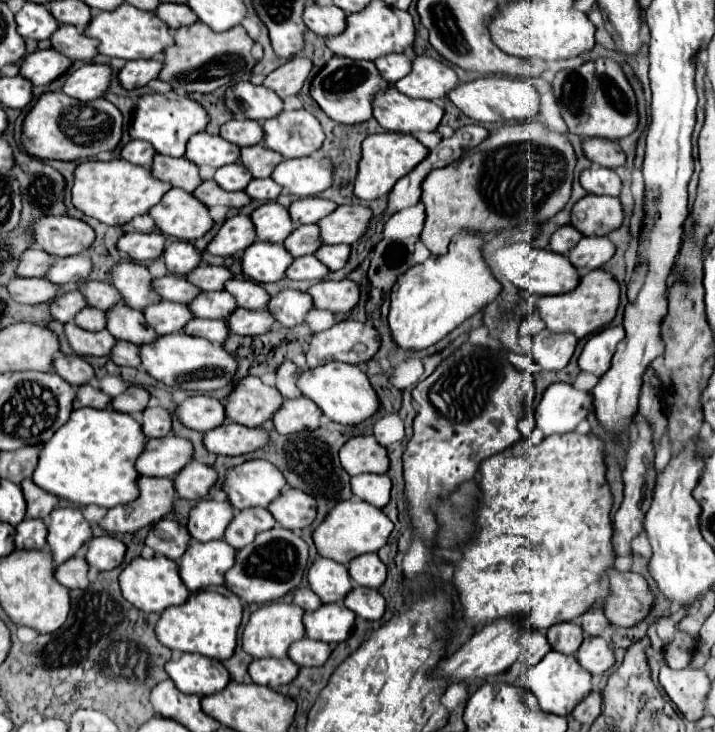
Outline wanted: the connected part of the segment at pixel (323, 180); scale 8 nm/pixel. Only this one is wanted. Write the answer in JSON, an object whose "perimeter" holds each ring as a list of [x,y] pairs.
{"perimeter":[[[312,155],[284,159],[272,173],[272,179],[290,195],[312,197],[332,185],[332,161]]]}

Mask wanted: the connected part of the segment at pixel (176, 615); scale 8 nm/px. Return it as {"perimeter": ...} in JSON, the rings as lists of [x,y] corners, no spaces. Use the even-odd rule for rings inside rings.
{"perimeter":[[[208,587],[192,593],[184,605],[168,607],[156,625],[156,635],[162,645],[182,653],[200,653],[210,659],[226,661],[232,657],[238,641],[238,627],[242,623],[242,603],[230,589]]]}

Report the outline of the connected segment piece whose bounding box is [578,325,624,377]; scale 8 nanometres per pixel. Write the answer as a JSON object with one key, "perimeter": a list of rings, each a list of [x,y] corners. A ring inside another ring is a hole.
{"perimeter":[[[606,327],[598,333],[594,333],[588,343],[584,345],[584,351],[578,359],[578,365],[582,371],[588,371],[596,377],[602,377],[612,361],[612,355],[616,351],[618,341],[624,339],[624,327]]]}

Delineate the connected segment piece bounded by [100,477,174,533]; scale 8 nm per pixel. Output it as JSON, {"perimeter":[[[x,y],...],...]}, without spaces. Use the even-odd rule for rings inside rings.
{"perimeter":[[[140,477],[140,497],[128,505],[112,507],[100,521],[108,533],[136,533],[160,521],[174,509],[174,481],[168,477]]]}

